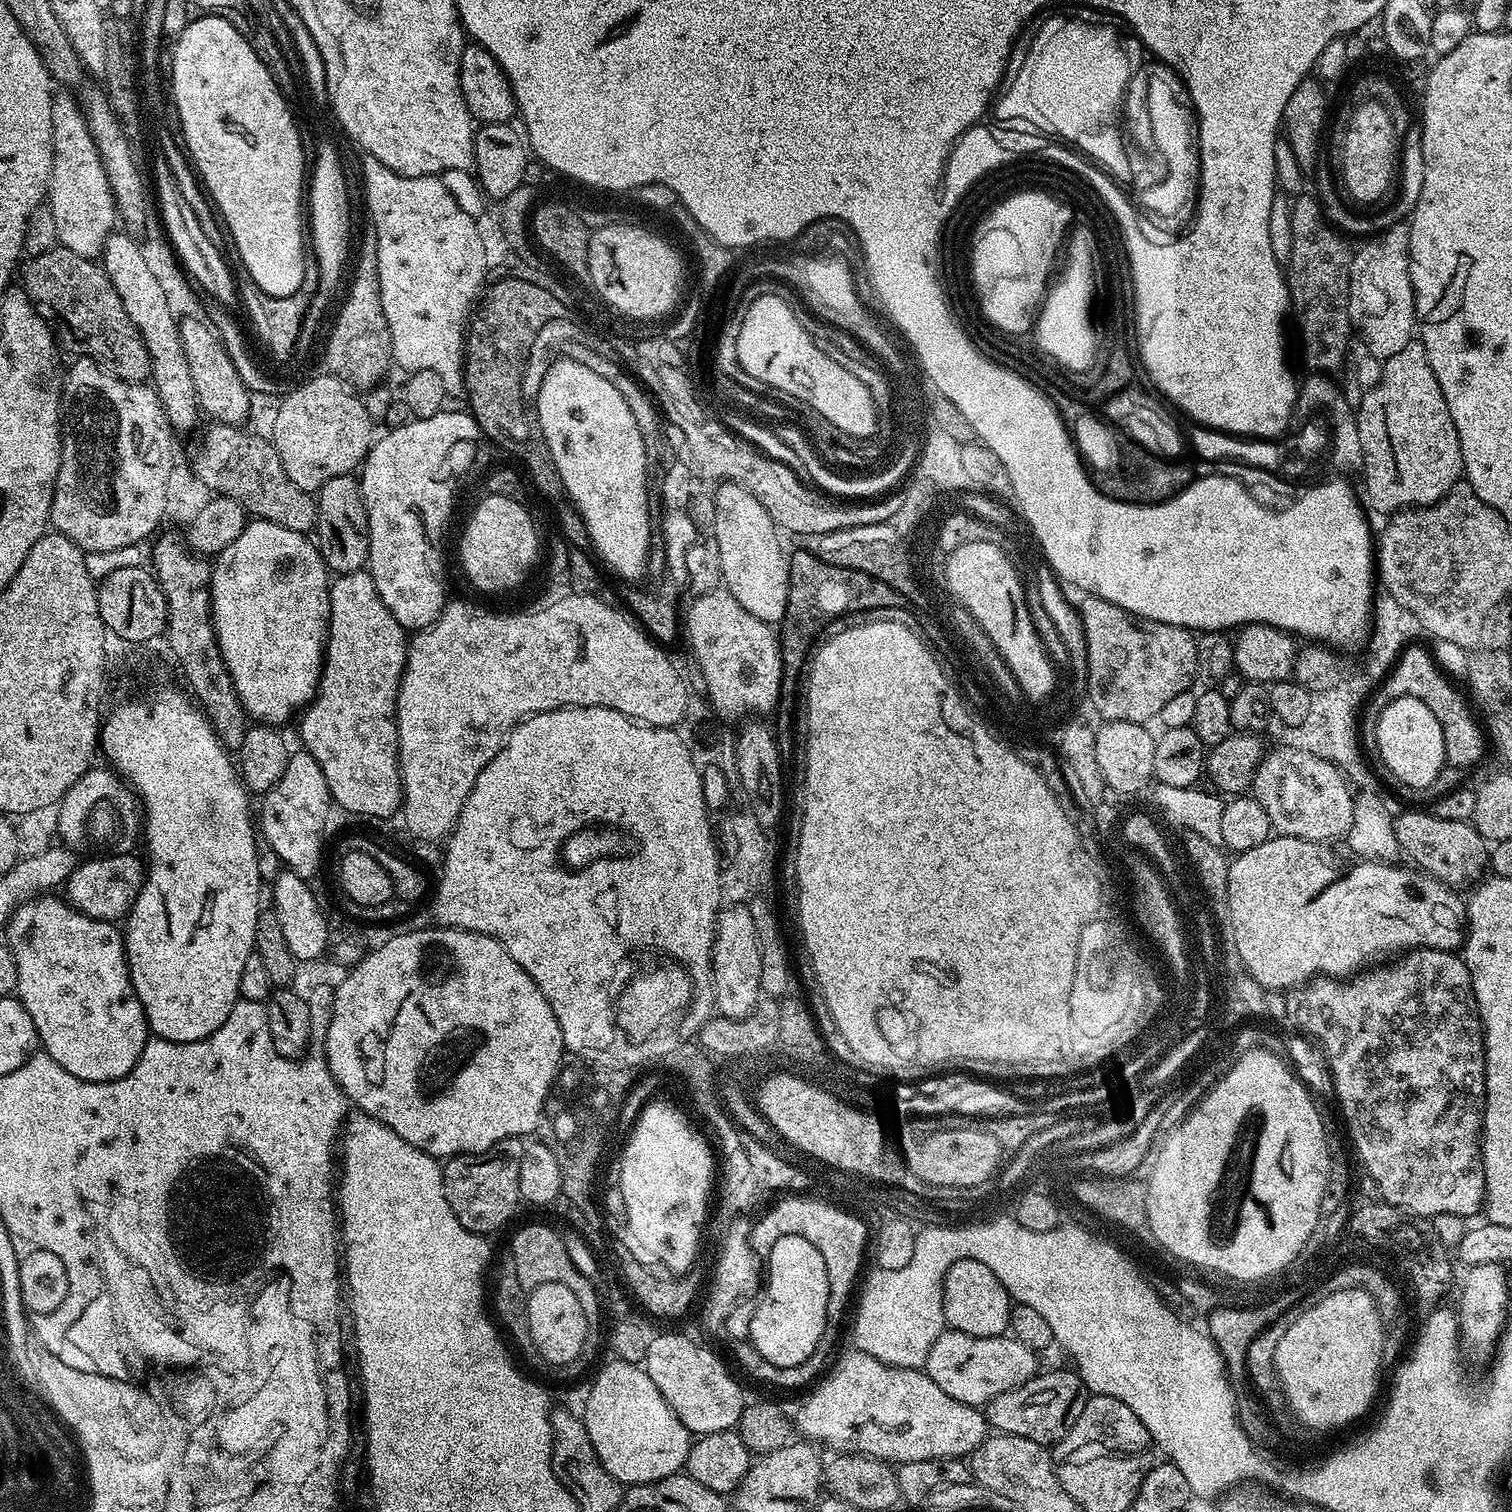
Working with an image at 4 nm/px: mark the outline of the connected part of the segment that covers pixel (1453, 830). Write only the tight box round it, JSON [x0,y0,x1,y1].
[1394,810,1490,890]

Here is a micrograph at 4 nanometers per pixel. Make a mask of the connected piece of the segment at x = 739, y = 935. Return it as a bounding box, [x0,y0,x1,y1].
[712,903,762,1020]

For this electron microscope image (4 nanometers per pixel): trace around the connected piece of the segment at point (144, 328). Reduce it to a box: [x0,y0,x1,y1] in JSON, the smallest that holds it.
[104,231,202,433]

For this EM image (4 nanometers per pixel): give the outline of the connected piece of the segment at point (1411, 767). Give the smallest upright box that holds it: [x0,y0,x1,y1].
[1376,698,1445,786]

